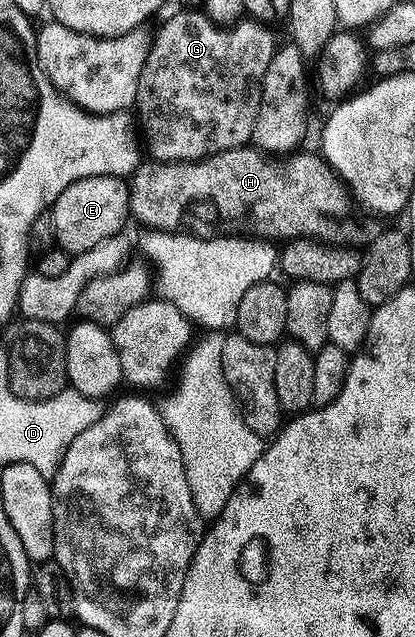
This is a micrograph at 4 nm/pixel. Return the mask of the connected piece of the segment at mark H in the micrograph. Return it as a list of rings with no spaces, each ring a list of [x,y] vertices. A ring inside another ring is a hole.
[[[248,145],[222,151],[207,159],[173,163],[140,162],[129,179],[130,218],[134,222],[136,219],[143,229],[155,233],[178,232],[182,223],[191,223],[196,219],[223,237],[242,237],[248,241],[266,241],[271,245],[286,245],[300,239],[310,239],[319,245],[331,245],[336,239],[339,242],[336,244],[362,248],[368,242],[369,235],[355,223],[343,223],[339,216],[343,211],[343,195],[345,199],[345,188],[339,177],[318,154],[299,154],[290,153],[280,157]]]

